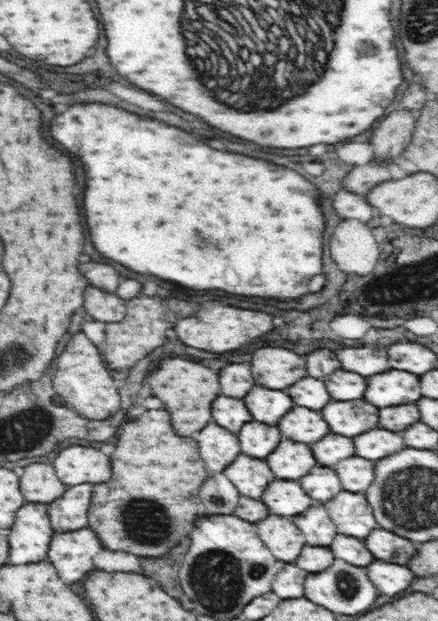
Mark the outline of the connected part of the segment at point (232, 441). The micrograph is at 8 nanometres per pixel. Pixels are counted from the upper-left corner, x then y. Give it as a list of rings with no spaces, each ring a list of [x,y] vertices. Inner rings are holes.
[[[216,422],[208,424],[208,428],[204,428],[204,432],[194,438],[198,442],[200,456],[204,458],[212,474],[222,473],[241,452],[238,436],[218,426]]]

